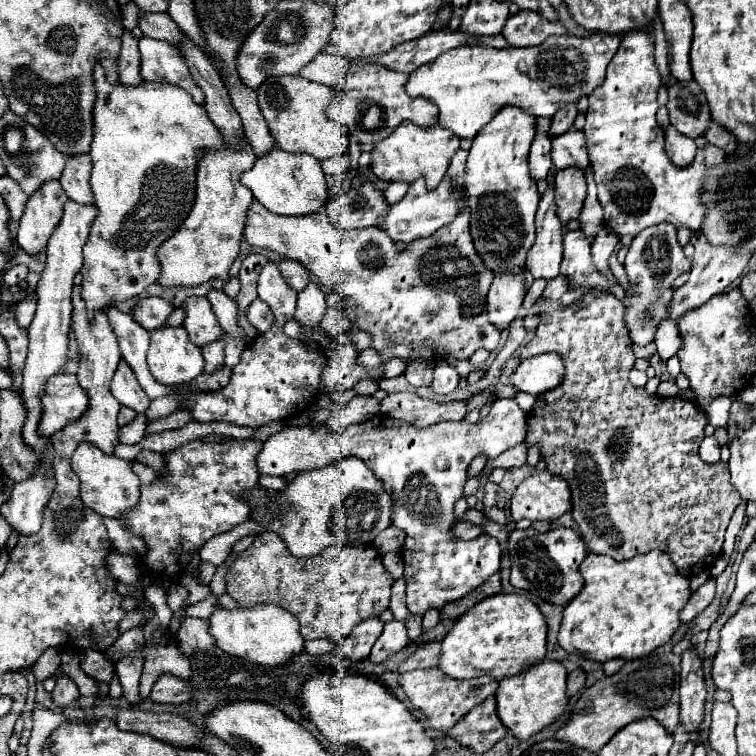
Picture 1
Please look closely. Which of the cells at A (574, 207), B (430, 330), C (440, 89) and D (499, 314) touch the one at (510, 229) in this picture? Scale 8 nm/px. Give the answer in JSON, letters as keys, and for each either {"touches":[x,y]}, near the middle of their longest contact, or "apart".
{"A":"apart","B":{"touches":[476,248]},"C":{"touches":[502,108]},"D":{"touches":[509,271]}}

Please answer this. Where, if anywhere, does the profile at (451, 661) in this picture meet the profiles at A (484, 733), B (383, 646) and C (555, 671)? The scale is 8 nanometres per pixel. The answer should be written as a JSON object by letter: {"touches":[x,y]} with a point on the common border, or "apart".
{"A":"apart","B":"apart","C":{"touches":[522,670]}}

